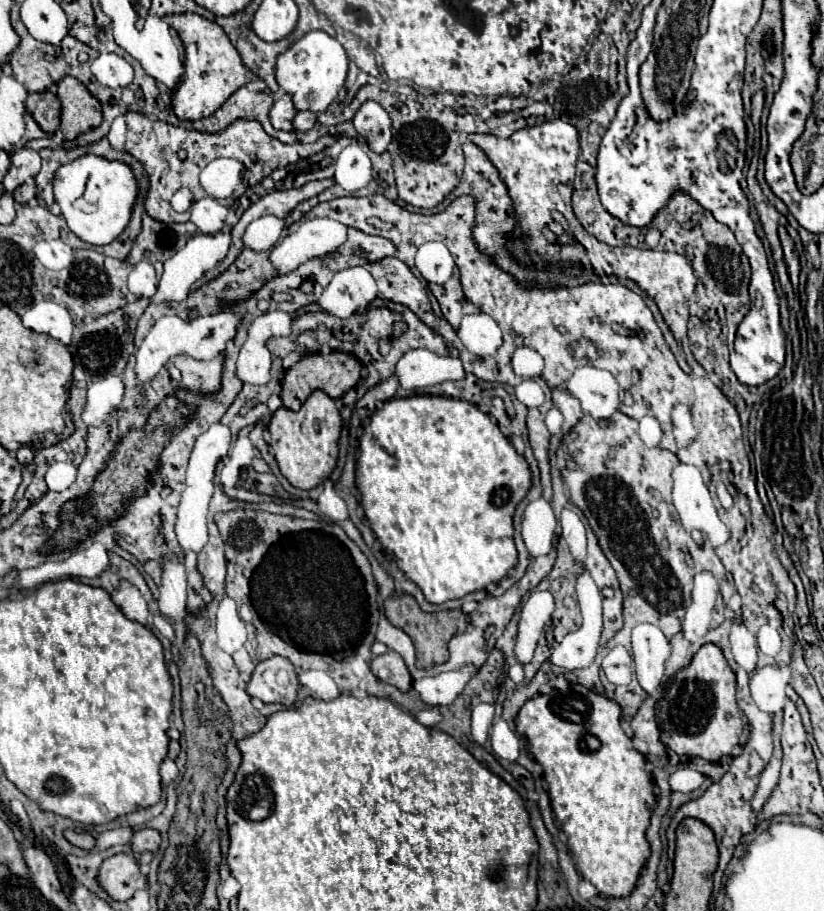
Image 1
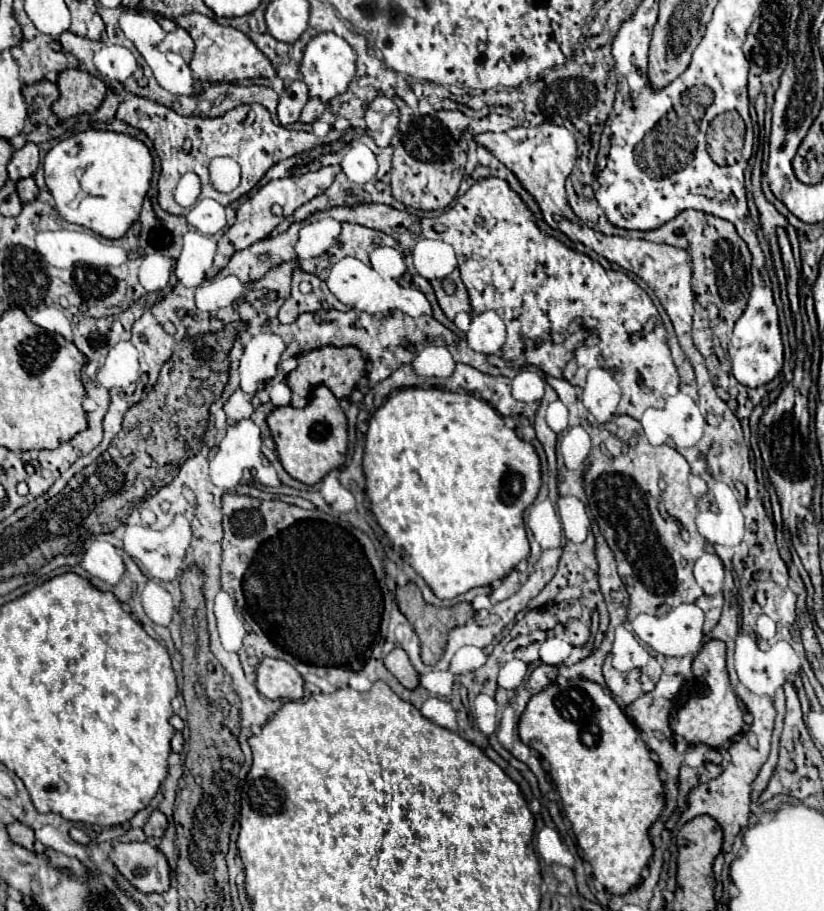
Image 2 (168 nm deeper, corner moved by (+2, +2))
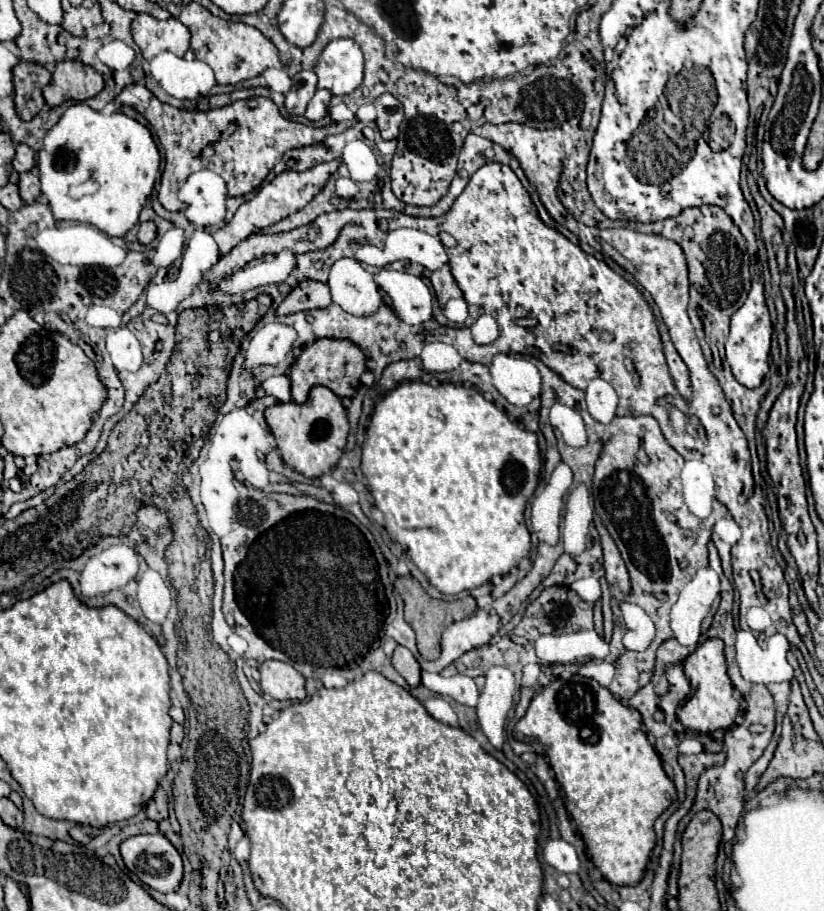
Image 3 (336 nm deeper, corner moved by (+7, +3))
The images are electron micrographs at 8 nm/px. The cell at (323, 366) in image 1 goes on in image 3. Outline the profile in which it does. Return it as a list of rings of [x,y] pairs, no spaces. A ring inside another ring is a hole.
[[[318,339],[310,347],[302,349],[290,367],[290,385],[292,385],[292,401],[304,403],[308,399],[308,391],[316,385],[324,385],[338,397],[352,397],[360,387],[360,375],[366,369],[366,355],[346,339]]]

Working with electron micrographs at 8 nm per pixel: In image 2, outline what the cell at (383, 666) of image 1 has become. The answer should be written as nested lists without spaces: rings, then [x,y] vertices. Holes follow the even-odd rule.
[[[393,648],[387,656],[385,656],[385,666],[387,670],[409,690],[417,688],[419,686],[419,674],[417,670],[411,666],[409,662],[409,656],[403,648]]]

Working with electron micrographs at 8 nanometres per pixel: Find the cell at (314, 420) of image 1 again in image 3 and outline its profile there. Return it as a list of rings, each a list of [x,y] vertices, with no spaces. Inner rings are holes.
[[[314,387],[308,395],[308,401],[302,405],[276,403],[264,411],[264,417],[278,443],[284,463],[304,477],[312,479],[330,473],[344,453],[348,437],[346,409],[328,387]]]

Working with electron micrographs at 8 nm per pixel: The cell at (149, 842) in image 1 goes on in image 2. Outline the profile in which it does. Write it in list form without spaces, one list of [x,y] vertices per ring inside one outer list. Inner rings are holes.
[[[153,810],[153,814],[149,816],[147,824],[143,826],[143,830],[145,830],[145,834],[147,834],[147,836],[161,838],[161,836],[163,836],[163,832],[167,830],[167,818],[165,818],[165,814],[163,814],[163,812],[159,812],[159,810]]]

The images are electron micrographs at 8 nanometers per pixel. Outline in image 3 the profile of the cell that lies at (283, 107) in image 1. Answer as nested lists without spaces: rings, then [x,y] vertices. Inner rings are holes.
[[[300,71],[292,77],[292,89],[286,93],[284,105],[290,115],[304,115],[308,101],[312,99],[316,91],[316,73],[310,71]]]

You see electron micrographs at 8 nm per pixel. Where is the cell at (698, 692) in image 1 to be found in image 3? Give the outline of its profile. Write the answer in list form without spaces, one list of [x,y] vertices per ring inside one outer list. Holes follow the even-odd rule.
[[[706,639],[702,645],[698,645],[698,649],[692,655],[686,657],[684,673],[690,681],[692,691],[676,711],[680,723],[686,729],[702,735],[714,733],[716,729],[730,729],[740,711],[740,703],[734,699],[734,687],[730,683],[730,677],[726,675],[724,643],[720,639]]]

